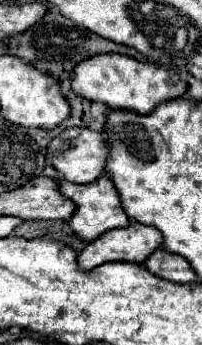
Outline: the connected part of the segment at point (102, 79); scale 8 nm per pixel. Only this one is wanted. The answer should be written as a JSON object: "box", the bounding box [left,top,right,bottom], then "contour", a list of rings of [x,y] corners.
{"box":[72,52,186,114],"contour":[[[108,52],[104,56],[84,60],[84,64],[78,64],[74,68],[72,90],[86,100],[98,100],[110,108],[124,108],[148,114],[158,104],[182,96],[186,92],[186,82],[172,68],[164,68],[154,62],[138,62],[132,56]]]}

